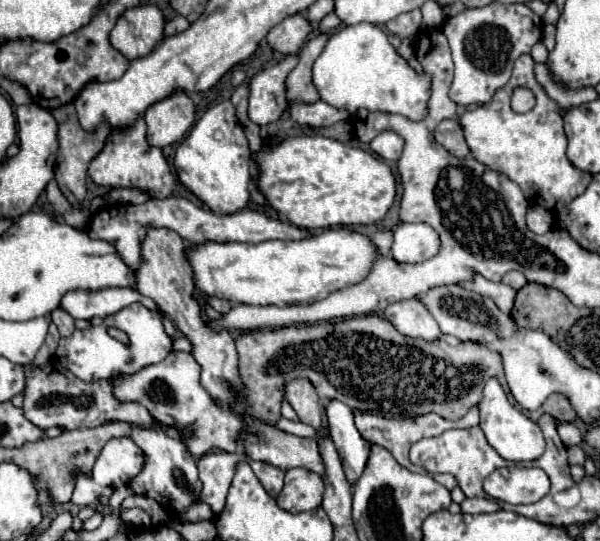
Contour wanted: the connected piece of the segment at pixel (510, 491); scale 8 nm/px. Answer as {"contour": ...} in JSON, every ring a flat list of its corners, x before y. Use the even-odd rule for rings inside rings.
{"contour":[[501,467,485,479,483,489,505,503,535,503,549,493,549,477,537,467]]}

